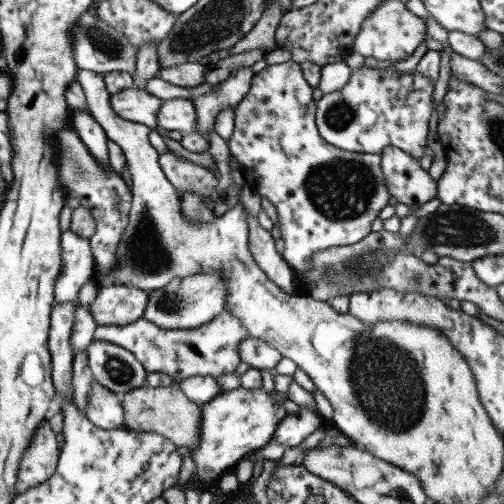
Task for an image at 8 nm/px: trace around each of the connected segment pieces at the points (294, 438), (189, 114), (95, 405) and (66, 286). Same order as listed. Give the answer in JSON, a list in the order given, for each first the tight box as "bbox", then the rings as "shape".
[{"bbox":[274,407,323,448],"shape":[[[301,407],[297,414],[288,413],[276,427],[274,438],[286,448],[298,446],[312,432],[322,428],[323,417],[308,407]]]},{"bbox":[156,99,196,134],"shape":[[[186,99],[164,101],[156,117],[156,128],[180,131],[181,134],[192,133],[196,129],[196,109],[194,103]]]},{"bbox":[85,381,126,430],"shape":[[[92,381],[87,396],[85,415],[92,424],[104,430],[126,428],[120,396],[96,381]]]},{"bbox":[54,229,95,302],"shape":[[[70,229],[61,234],[61,249],[63,268],[55,280],[54,296],[55,302],[68,302],[69,300],[77,300],[79,290],[83,287],[83,284],[88,282],[89,278],[95,277],[95,258],[91,251],[89,239],[80,238]]]}]

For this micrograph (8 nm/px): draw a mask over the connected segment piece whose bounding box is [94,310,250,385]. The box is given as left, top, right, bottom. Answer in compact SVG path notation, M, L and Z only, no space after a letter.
M227 310L195 329L165 330L142 317L122 326L100 325L95 331L95 340L104 340L129 350L144 365L147 373L167 374L176 385L191 376L220 377L234 372L241 362L237 344L250 338L239 318Z

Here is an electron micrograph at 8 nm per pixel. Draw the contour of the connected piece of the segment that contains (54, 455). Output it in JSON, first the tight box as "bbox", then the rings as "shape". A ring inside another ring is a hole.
{"bbox":[15,420,59,496],"shape":[[[45,420],[20,459],[15,496],[48,480],[56,470],[59,452],[56,433]]]}

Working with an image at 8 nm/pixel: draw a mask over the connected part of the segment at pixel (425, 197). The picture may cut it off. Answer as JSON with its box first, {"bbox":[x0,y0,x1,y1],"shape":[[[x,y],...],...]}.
{"bbox":[380,146,437,207],"shape":[[[387,146],[380,156],[388,192],[400,204],[405,204],[408,207],[412,205],[421,207],[432,199],[437,198],[437,183],[432,180],[428,171],[423,170],[418,158],[412,158],[407,152],[395,146]]]}

